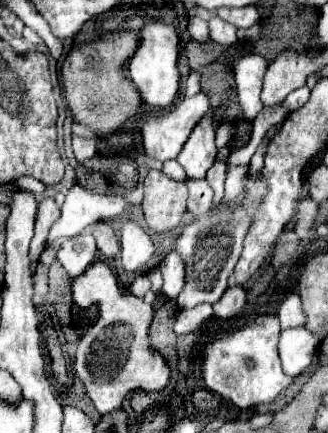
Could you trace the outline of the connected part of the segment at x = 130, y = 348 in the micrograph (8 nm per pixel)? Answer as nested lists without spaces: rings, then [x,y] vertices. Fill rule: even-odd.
[[[121,293],[117,299],[103,303],[99,319],[91,325],[77,345],[75,371],[85,383],[91,401],[101,415],[107,415],[121,407],[123,399],[135,391],[161,391],[169,383],[171,369],[161,353],[153,351],[149,343],[149,325],[153,319],[153,307],[143,299]]]

